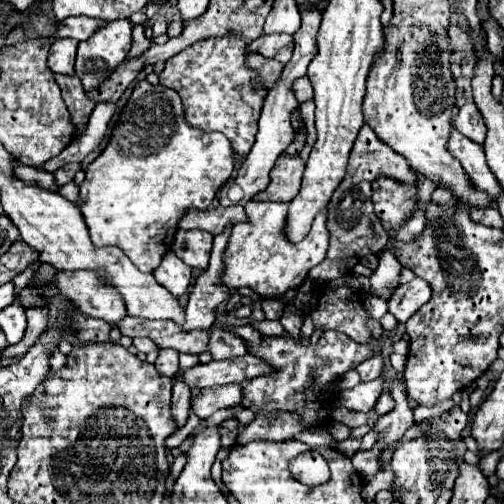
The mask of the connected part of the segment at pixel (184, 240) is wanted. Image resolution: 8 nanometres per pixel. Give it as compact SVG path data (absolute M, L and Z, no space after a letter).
M177 230L171 250L191 268L205 270L209 264L209 254L213 246L213 236L203 230Z

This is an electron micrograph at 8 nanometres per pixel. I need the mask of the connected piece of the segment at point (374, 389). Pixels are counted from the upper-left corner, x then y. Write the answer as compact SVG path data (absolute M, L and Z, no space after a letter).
M377 378L373 382L361 382L355 388L347 388L341 392L341 404L351 412L369 412L379 394L383 390L383 378Z

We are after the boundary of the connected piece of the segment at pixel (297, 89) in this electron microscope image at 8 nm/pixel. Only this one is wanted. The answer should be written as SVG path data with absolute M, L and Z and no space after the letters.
M307 76L297 78L291 88L293 88L293 92L295 92L295 96L297 96L299 102L305 102L305 100L313 98L313 86L311 86L311 80Z

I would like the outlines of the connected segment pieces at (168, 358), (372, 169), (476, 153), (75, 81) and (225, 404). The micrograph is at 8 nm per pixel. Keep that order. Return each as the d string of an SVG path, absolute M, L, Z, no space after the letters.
M165 348L165 350L159 350L159 356L157 356L157 362L155 362L155 368L159 370L159 374L167 376L167 378L173 378L179 370L179 360L177 360L177 354L175 350L171 348Z
M365 124L359 130L359 136L357 136L355 146L351 150L347 174L345 174L343 182L337 186L337 190L333 192L333 198L331 198L329 218L327 218L327 228L329 228L329 234L331 234L329 250L327 250L327 258L319 266L309 270L309 276L313 280L329 282L329 280L341 278L345 274L351 274L351 268L363 256L379 254L387 248L389 232L385 230L383 222L375 214L373 202L371 202L371 184L381 176L393 178L393 180L403 182L403 184L415 184L417 182L417 172L403 160L403 156L397 156L389 146L379 142L379 138L371 130L371 126Z
M455 126L451 128L451 136L447 142L447 150L461 162L461 166L467 170L467 176L471 178L471 182L475 182L475 186L479 186L479 190L487 190L495 200L501 192L501 186L497 182L497 178L491 174L487 162L485 162L485 154L483 154L483 146L477 142L471 142L469 138L465 138Z
M53 74L53 76L63 92L63 100L65 100L67 108L71 110L71 118L77 124L75 136L79 136L87 126L87 118L89 118L91 110L95 108L95 102L85 94L79 78L67 76L67 74Z
M241 384L213 386L213 388L203 388L201 394L191 400L191 408L199 418L209 418L219 408L231 408L241 404L241 398L243 398Z

